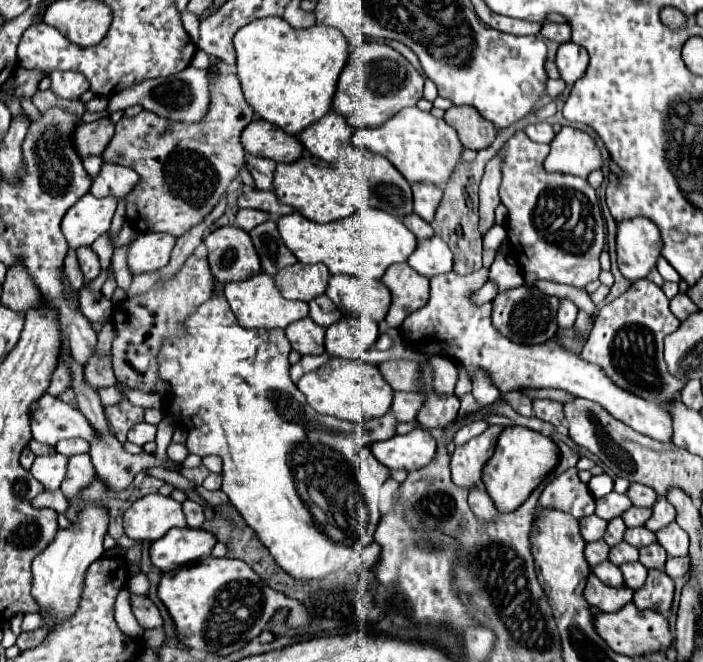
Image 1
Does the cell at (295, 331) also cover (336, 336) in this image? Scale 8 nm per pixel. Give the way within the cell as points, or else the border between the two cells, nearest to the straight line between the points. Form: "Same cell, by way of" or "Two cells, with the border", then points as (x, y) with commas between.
Two cells, with the border (325, 351), (324, 344), (326, 328)

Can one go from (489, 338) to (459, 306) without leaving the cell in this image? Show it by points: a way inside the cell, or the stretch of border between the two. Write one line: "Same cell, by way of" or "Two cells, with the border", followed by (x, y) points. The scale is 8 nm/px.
Same cell, by way of (471, 327)

